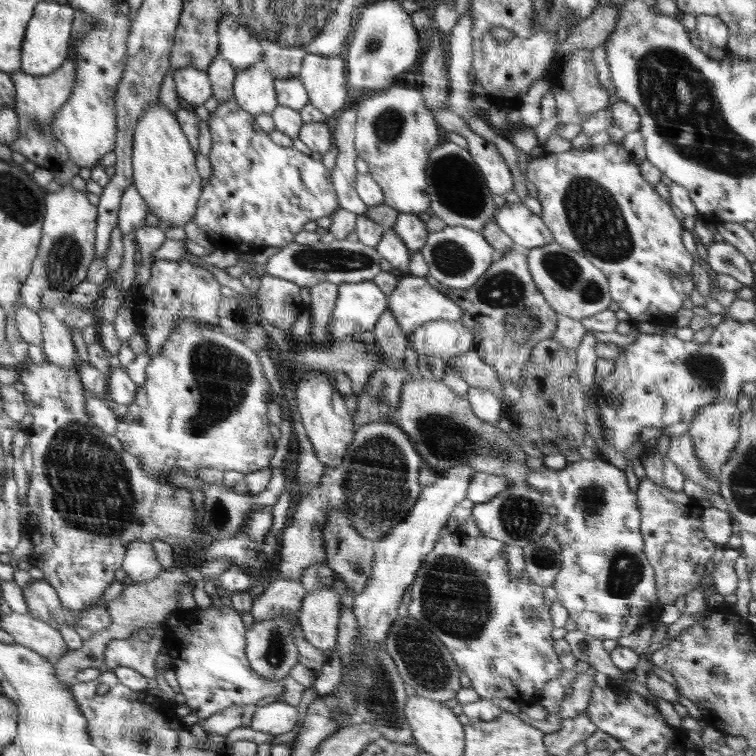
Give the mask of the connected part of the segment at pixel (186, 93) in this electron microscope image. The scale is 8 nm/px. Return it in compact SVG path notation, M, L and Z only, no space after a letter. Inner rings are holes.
M184 67L174 70L173 76L177 94L193 106L197 107L212 98L212 85L204 71L196 67Z

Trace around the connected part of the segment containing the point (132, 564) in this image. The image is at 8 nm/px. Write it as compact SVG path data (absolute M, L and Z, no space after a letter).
M140 541L131 543L127 548L123 569L134 583L156 578L164 570L151 543Z

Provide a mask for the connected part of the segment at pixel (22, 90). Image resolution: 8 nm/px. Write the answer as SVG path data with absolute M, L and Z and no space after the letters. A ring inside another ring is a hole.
M76 50L73 58L67 58L54 72L51 72L47 75L34 76L31 73L25 73L16 71L11 73L11 79L15 83L15 92L17 95L17 103L15 104L15 112L19 120L19 131L20 135L14 142L11 142L10 148L13 152L18 152L25 156L28 161L36 164L37 167L45 168L51 173L54 173L57 170L60 170L60 167L64 165L65 162L68 162L68 152L67 148L55 139L53 135L40 135L44 126L48 126L48 130L51 130L50 124L55 119L56 113L58 113L63 104L68 102L72 91L75 90L76 82L76 71L77 68L77 58Z

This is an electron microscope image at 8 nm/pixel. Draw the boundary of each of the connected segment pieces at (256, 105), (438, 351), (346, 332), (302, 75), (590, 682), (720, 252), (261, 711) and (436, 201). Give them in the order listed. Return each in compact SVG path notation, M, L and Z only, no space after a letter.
M261 59L260 62L252 66L237 71L233 82L233 98L246 112L257 117L263 112L271 113L279 104L276 98L276 89L274 88L275 78L272 76L268 65Z
M440 319L424 323L415 327L407 340L418 355L438 357L445 361L474 350L472 331L459 320Z
M372 281L339 284L328 330L331 340L372 330L387 310L387 295Z
M306 55L297 77L309 96L309 103L327 117L343 109L348 90L346 62L340 55Z
M591 667L578 675L570 684L570 694L564 697L564 700L559 704L559 716L562 721L585 712L592 698L592 687L596 685L594 682L595 671Z
M714 241L707 246L706 262L716 273L727 274L739 280L743 285L754 286L754 273L751 262L735 247L726 241Z
M278 700L257 707L252 715L250 728L268 734L281 735L294 730L296 722L298 722L297 707Z
M450 141L438 145L429 156L427 178L427 194L431 198L429 207L447 226L465 226L481 233L488 221L494 217L497 207L492 200L493 194L468 149L460 148Z

